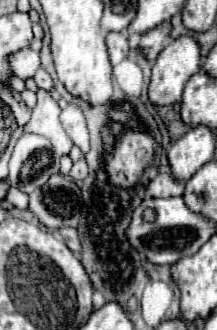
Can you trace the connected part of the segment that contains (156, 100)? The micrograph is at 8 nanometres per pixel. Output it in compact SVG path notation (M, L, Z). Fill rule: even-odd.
M190 35L172 39L152 67L148 97L154 105L172 105L182 99L184 85L200 71L200 45Z

